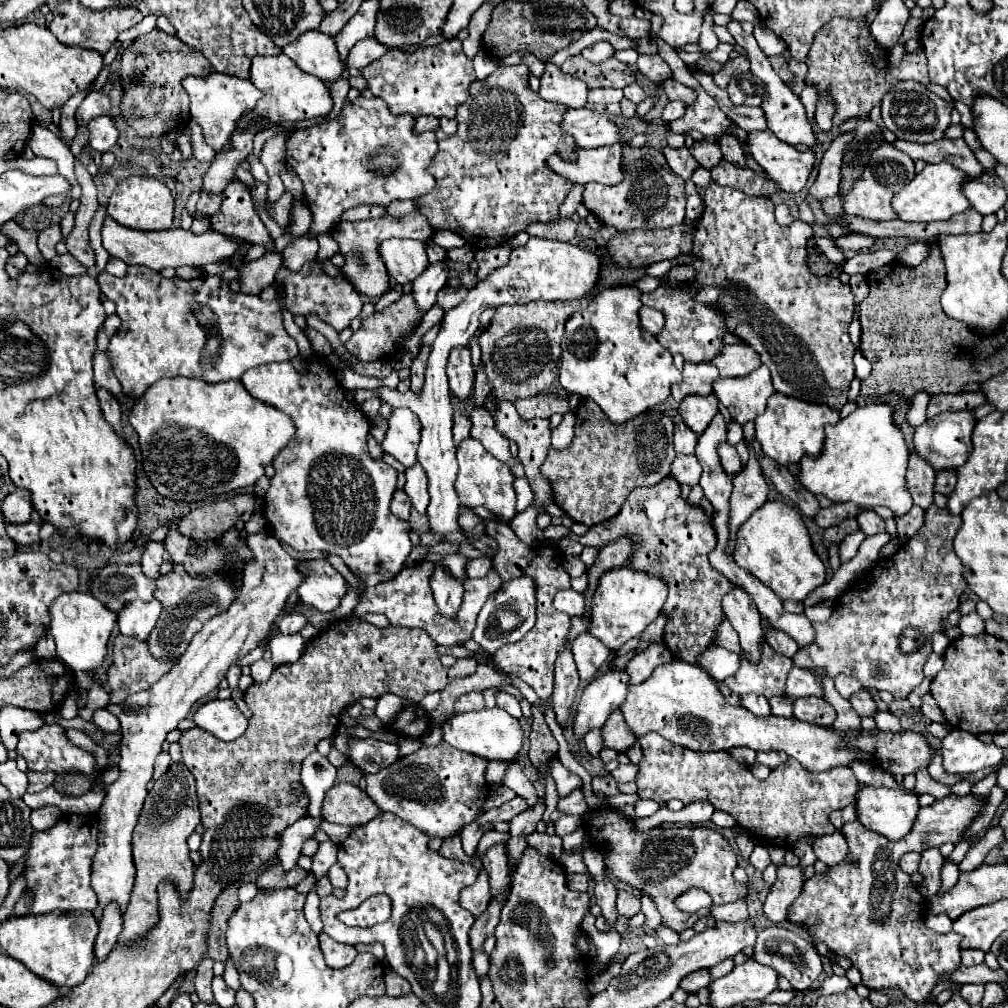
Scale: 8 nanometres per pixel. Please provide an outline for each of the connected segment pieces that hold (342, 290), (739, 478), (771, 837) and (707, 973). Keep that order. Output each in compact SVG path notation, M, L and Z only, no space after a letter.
M317 262L303 264L299 272L289 272L285 266L281 266L275 274L275 280L285 286L285 294L287 294L285 304L291 314L303 314L303 316L317 314L323 322L331 324L337 332L347 328L351 320L357 318L357 314L361 312L363 298L359 296L359 292L341 276L335 276L335 278L327 276Z
M751 440L753 450L749 450L749 462L745 468L733 478L733 494L731 494L731 542L729 552L733 552L733 538L737 528L767 500L769 488L761 466L757 464L757 452L761 452L761 444Z
M653 732L639 736L637 742L643 750L643 760L639 762L639 774L635 780L639 786L639 798L651 798L657 804L665 804L671 798L679 798L685 804L705 798L715 806L715 810L731 814L751 836L765 838L769 844L783 848L793 846L803 838L831 834L835 826L829 820L829 812L853 804L859 790L859 782L849 766L811 774L803 764L789 758L785 764L771 770L767 780L757 780L749 772L749 766L733 760L729 752L695 752Z
M697 970L693 974L689 974L683 982L681 982L681 988L685 992L693 992L693 990L701 990L701 988L707 988L711 984L711 970Z

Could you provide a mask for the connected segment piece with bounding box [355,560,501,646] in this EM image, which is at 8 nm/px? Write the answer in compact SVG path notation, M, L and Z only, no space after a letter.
M423 560L417 566L405 568L403 572L399 572L393 580L389 580L389 584L375 584L373 588L369 588L365 592L361 604L355 608L355 614L357 616L363 616L367 612L385 614L393 626L423 628L425 632L429 632L429 636L437 644L443 644L443 646L457 646L457 644L469 640L471 632L475 628L475 618L477 618L481 606L485 604L485 600L493 592L497 592L501 588L501 578L493 570L485 578L479 578L479 580L469 578L465 582L465 598L463 598L463 604L459 608L459 614L457 614L455 620L451 620L451 618L441 616L437 606L435 606L435 600L433 600L433 594L431 594L431 588L429 588L429 574L431 574L433 566L435 564L431 564L429 560L427 562Z

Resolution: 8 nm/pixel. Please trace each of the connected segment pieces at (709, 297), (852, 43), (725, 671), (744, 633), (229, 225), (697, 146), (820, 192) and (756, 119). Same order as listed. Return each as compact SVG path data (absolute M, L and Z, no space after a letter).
M711 182L707 190L697 190L705 202L705 210L695 226L691 250L691 254L697 256L697 260L691 262L697 270L697 276L691 280L699 290L695 300L713 304L725 312L729 332L759 352L761 362L771 370L777 392L805 402L825 404L839 412L843 404L847 404L849 384L855 378L855 348L847 332L855 306L849 286L839 282L837 276L813 276L809 272L807 240L813 236L811 226L801 220L795 220L791 226L779 226L773 216L775 204L769 198L753 198L715 182Z
M833 18L821 32L817 32L813 48L807 60L809 72L805 82L811 82L821 90L831 90L833 100L837 104L837 112L833 118L833 128L853 116L867 116L873 106L879 106L885 92L897 84L899 80L917 80L921 84L929 82L927 76L927 56L925 52L905 54L903 62L895 68L887 62L887 52L881 50L869 34L869 28L863 26L863 18L845 20Z
M711 644L705 652L701 652L701 656L697 656L697 664L707 670L717 682L723 682L725 678L733 676L739 668L739 658L737 654Z
M731 588L731 592L723 596L723 612L733 624L733 628L737 630L741 646L747 652L749 660L757 662L759 642L763 640L761 614L757 612L753 600L749 600L749 594L741 588Z
M239 180L231 182L225 188L221 210L211 216L211 228L233 236L237 240L247 240L249 244L259 244L267 252L275 250L275 242L269 236L265 224L261 222L259 214L253 208L253 200Z
M705 140L695 142L695 144L689 148L689 152L691 152L693 158L695 158L703 168L707 168L707 170L711 170L713 166L717 166L719 160L721 160L721 156L723 156L717 142L705 142Z
M841 134L833 140L833 144L829 146L829 150L825 152L823 160L821 160L821 168L819 168L819 176L813 182L809 196L817 202L829 198L829 196L837 196L839 194L839 166L843 160L843 150L845 144L851 140L851 134Z
M697 70L697 72L691 72L691 74L701 82L701 86L705 88L705 92L717 100L719 108L729 116L729 120L733 120L735 126L739 126L739 128L745 130L745 132L765 130L765 128L767 128L767 120L765 120L765 114L761 112L761 108L735 106L735 104L729 100L727 90L721 90L721 88L717 88L717 86L713 84L713 78L711 78L709 72Z

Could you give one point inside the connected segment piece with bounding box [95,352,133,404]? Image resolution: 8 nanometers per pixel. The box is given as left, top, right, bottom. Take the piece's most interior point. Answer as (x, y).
(104, 376)

